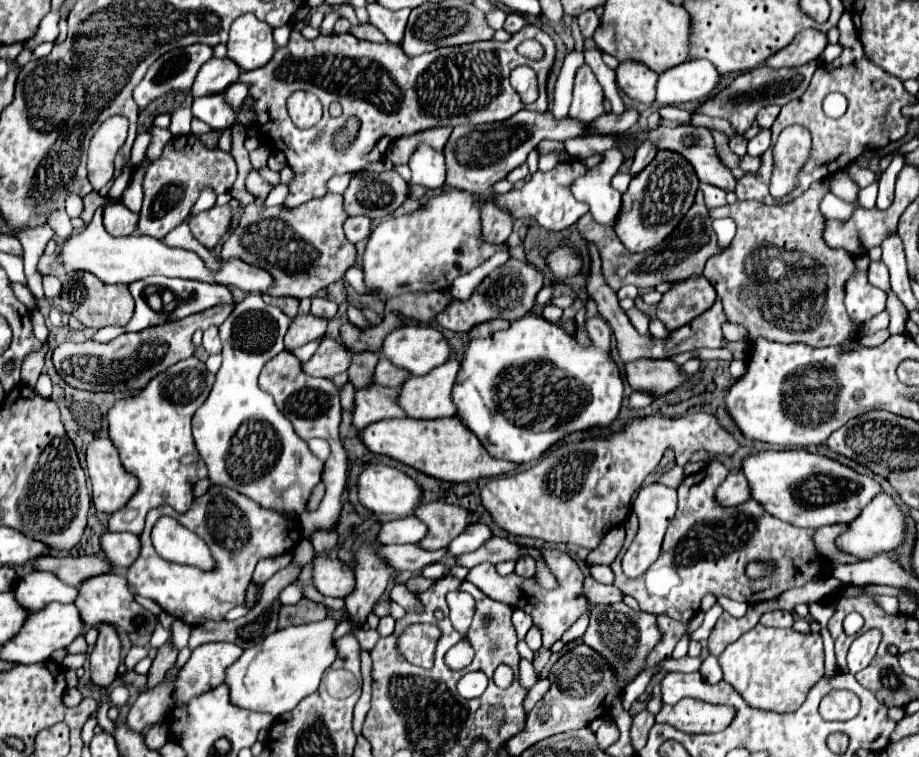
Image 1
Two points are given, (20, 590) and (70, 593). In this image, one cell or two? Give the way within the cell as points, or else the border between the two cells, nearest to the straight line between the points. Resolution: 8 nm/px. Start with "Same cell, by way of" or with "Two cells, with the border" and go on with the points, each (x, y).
Same cell, by way of (24, 590)

